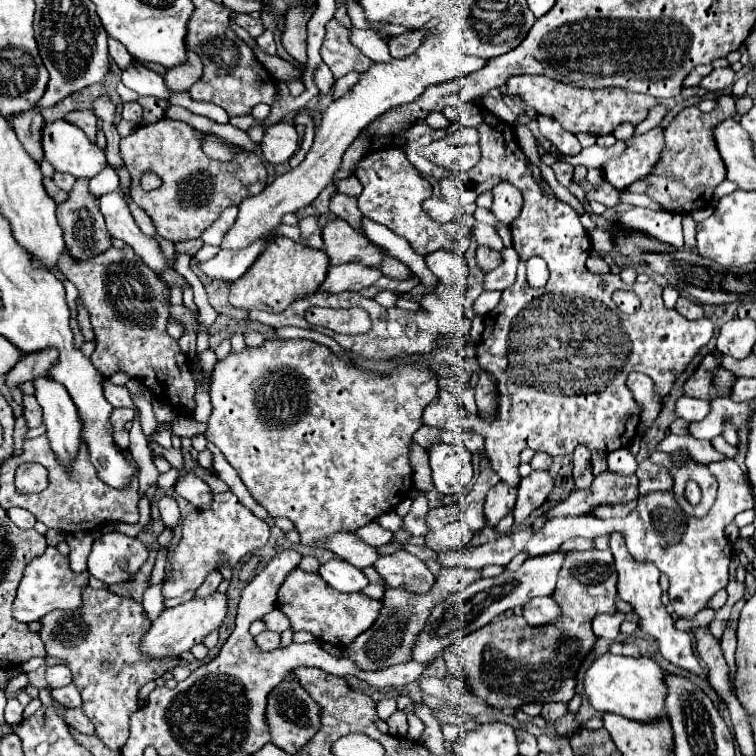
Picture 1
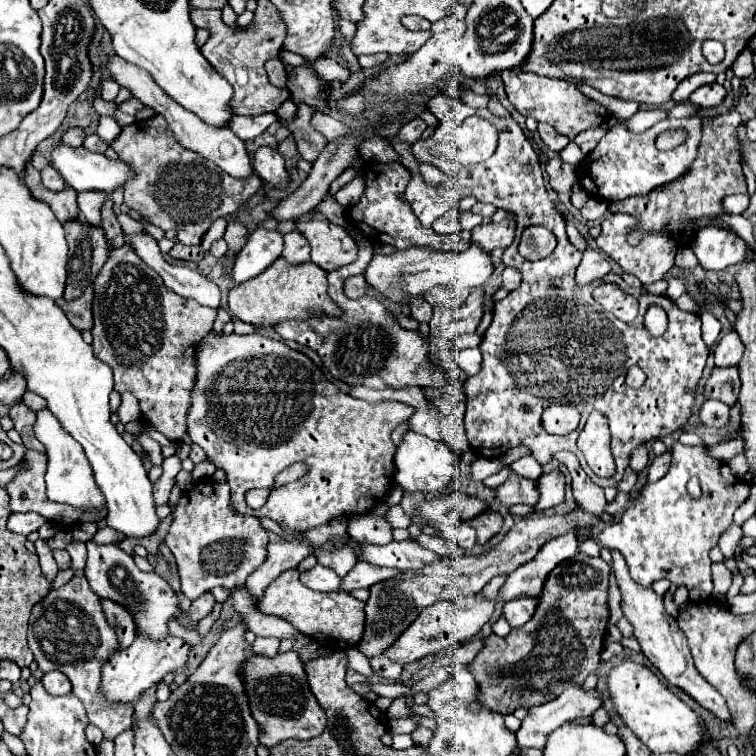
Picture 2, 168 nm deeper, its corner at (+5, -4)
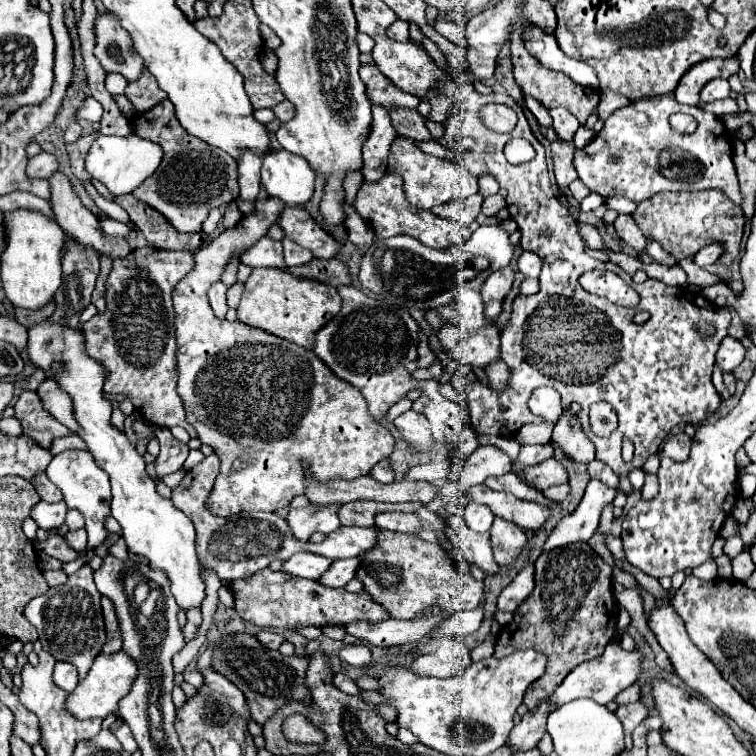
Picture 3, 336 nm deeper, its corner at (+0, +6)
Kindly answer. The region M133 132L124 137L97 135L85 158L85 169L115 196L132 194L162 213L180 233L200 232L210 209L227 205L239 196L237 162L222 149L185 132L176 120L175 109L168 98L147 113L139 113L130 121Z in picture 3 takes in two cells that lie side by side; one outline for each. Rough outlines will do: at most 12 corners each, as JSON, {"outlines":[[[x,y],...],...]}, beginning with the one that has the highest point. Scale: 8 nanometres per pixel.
{"outlines":[[[168,98],[133,133],[163,161],[132,194],[200,232],[239,196],[237,162],[185,132]],[[97,135],[85,169],[115,196],[153,177],[160,145]]]}

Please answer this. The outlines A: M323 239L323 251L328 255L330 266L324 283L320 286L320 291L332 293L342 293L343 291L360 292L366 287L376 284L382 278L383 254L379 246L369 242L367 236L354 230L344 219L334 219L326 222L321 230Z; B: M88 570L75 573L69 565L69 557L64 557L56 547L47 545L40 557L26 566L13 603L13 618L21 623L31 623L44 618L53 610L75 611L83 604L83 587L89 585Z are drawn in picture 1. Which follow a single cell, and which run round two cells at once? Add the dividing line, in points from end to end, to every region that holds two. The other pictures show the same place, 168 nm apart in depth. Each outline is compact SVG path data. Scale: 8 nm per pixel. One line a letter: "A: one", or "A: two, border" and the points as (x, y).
A: two, border (330, 266), (344, 262), (360, 262), (364, 265), (378, 268)
B: one

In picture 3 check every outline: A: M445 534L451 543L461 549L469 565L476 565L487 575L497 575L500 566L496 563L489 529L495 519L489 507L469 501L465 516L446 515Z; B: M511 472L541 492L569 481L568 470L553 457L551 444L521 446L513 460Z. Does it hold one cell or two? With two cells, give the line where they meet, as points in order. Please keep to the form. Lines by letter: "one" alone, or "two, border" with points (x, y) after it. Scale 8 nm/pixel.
A: two, border (465, 516), (465, 521), (475, 531), (488, 531)
B: two, border (552, 456), (527, 467), (520, 474), (525, 480)

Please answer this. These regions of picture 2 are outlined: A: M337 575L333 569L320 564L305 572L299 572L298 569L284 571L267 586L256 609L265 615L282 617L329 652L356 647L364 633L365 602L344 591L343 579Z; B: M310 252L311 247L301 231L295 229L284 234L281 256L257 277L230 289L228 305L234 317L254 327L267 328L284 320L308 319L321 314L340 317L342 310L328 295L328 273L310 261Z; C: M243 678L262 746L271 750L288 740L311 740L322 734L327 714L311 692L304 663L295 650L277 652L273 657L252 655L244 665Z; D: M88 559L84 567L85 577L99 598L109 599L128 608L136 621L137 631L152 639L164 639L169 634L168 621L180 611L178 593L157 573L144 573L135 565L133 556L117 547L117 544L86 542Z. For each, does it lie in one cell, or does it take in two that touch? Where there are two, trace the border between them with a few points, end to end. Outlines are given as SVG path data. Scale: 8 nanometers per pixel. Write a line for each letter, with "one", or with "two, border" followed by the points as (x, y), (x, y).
A: two, border (300, 572), (299, 579), (314, 590), (323, 592), (343, 591)
B: two, border (281, 256), (293, 264), (309, 261)
C: one
D: one

